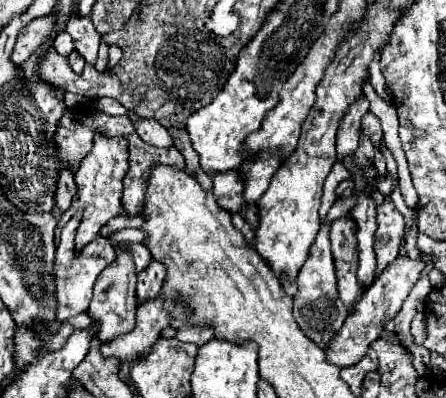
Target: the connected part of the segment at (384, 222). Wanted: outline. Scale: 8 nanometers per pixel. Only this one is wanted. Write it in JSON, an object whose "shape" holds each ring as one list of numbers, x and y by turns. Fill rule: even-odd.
{"shape":[[386,198,378,210,378,230,376,230,376,244,374,244,376,258,378,258,376,274,380,274,390,262,398,258,404,228,406,228,404,216,396,210,392,200]]}

